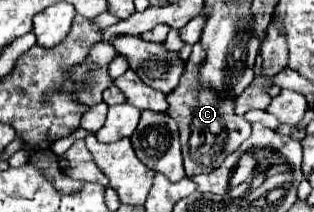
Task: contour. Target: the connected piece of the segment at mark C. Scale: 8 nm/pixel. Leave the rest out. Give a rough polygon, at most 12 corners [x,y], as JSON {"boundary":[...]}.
{"boundary":[[201,42],[167,94],[187,178],[209,174],[251,134],[235,98],[199,84]]}

